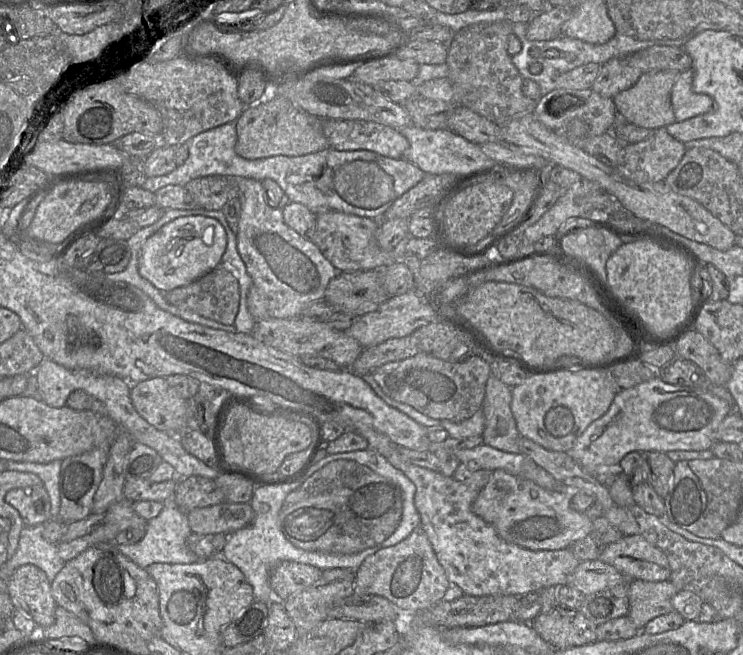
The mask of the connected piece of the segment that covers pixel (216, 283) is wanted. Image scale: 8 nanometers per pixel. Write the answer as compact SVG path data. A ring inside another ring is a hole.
M223 264L186 286L165 293L168 303L226 325L234 324L240 303L239 282L233 273Z

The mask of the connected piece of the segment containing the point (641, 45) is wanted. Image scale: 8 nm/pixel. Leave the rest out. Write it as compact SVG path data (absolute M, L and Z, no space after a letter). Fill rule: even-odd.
M517 22L513 23L512 33L515 33L520 39L522 48L519 53L511 56L511 60L524 79L531 79L539 85L543 96L557 88L558 77L570 69L587 63L596 63L601 66L612 58L626 56L656 45L683 47L686 42L706 30L721 29L718 25L713 23L701 23L690 34L671 40L638 40L630 36L615 33L606 43L594 45L567 36L560 36L552 40L528 40L526 37L527 25L522 22ZM533 63L540 63L542 65L542 71L539 74L532 74L530 72L529 68Z

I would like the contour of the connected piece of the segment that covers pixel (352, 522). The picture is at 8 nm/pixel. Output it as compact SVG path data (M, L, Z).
M335 460L319 469L285 499L280 513L280 527L295 547L324 554L357 554L383 543L398 528L403 514L400 486L367 466L353 460Z

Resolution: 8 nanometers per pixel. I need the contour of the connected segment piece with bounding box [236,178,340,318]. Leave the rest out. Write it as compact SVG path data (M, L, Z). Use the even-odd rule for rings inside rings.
M237 178L236 187L242 204L236 234L237 249L248 274L267 302L270 317L298 317L311 302L324 297L329 282L340 271L311 239L302 236L285 223L282 209L268 205L260 181Z

